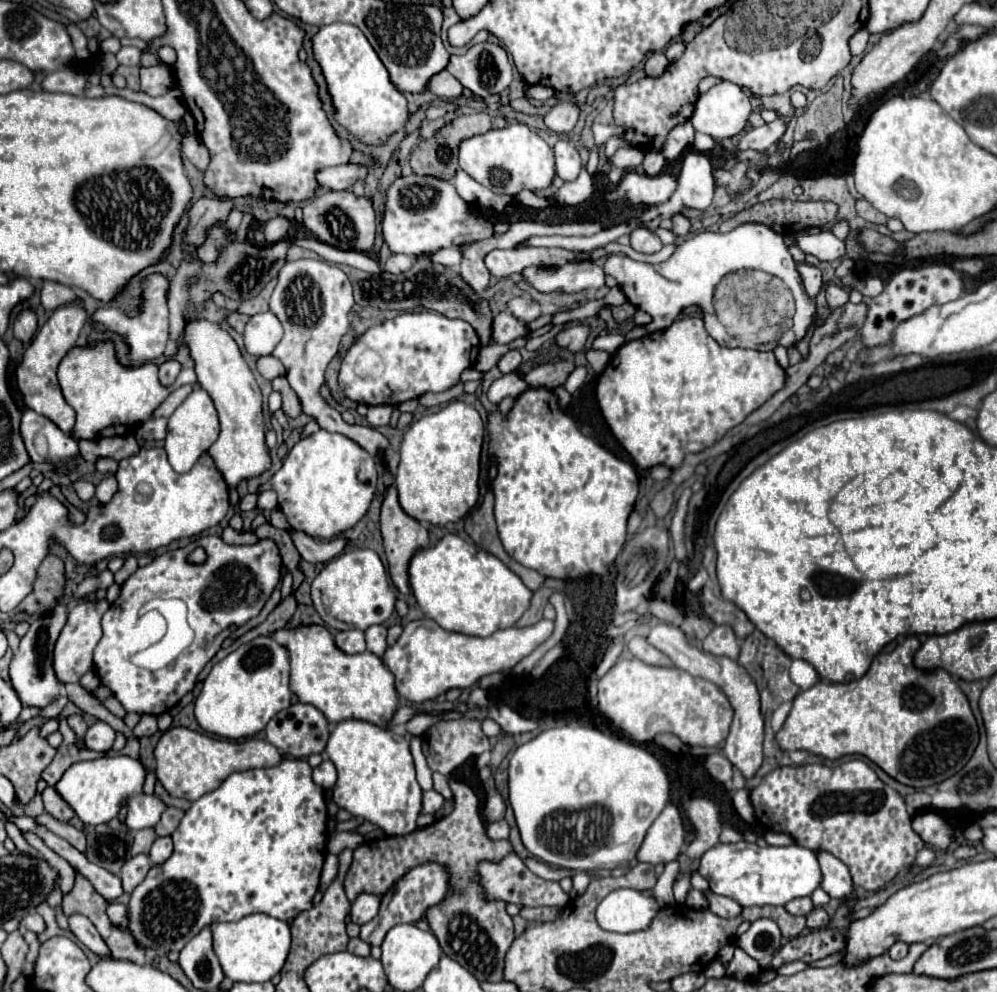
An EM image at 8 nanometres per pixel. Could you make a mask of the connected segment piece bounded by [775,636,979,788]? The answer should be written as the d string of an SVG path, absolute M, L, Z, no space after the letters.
M907 636L905 642L899 644L893 652L877 654L863 678L847 684L817 682L809 690L799 692L783 728L775 736L777 744L787 752L807 750L829 760L837 760L847 754L861 754L875 762L897 782L913 788L941 784L943 780L955 776L975 752L979 742L979 728L969 700L945 670L923 672L913 666L913 654L919 646L921 642L915 636Z

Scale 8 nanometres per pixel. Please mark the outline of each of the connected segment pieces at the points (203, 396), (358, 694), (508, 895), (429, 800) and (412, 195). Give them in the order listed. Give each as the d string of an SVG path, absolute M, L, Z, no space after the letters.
M195 388L185 402L169 416L169 426L167 426L167 438L165 438L165 450L169 456L169 464L173 466L175 472L183 474L193 468L197 458L209 450L209 446L217 440L219 436L219 420L217 420L217 410L209 398L209 394L203 388Z
M319 624L281 628L273 634L273 640L289 652L291 690L297 694L299 702L313 704L329 722L357 718L387 728L393 712L397 710L399 698L395 690L395 676L381 658L369 652L345 654L335 646L333 634Z
M509 854L499 864L481 862L479 876L489 898L499 898L519 906L565 906L569 902L569 894L565 894L557 882L547 882L535 876L517 854Z
M435 790L423 792L423 806L421 806L421 814L435 814L443 804L443 796L437 794Z
M411 174L407 178L397 178L387 190L383 238L393 254L421 256L463 242L485 240L491 234L493 226L487 220L467 212L467 202L455 192L453 182Z

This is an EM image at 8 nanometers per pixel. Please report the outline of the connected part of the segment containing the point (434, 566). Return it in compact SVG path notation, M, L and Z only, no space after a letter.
M449 534L433 548L411 558L409 582L419 608L441 628L471 636L489 636L493 630L513 626L529 608L533 592L497 556L477 550L463 538Z

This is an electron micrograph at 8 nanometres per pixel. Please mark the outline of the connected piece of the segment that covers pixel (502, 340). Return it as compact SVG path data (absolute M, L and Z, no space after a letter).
M509 310L497 314L493 320L493 342L497 344L507 344L527 334L529 334L529 326L519 318L515 318Z

